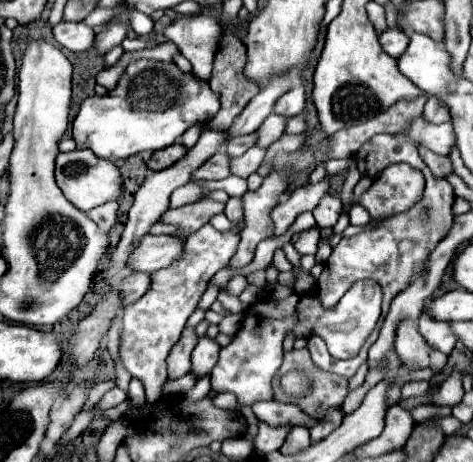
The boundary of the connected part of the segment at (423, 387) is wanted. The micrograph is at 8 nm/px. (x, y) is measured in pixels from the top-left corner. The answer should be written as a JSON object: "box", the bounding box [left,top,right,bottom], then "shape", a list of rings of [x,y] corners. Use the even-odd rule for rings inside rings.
{"box":[401,380,429,398],"shape":[[[419,380],[419,382],[407,382],[403,386],[401,398],[409,398],[409,396],[423,396],[429,390],[429,382],[427,380]]]}

